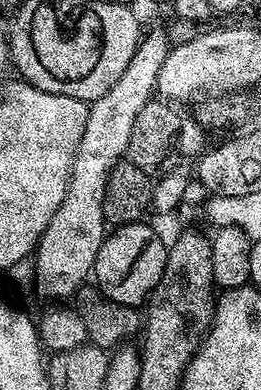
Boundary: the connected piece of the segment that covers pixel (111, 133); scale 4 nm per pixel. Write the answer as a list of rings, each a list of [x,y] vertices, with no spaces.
[[[154,27],[150,32],[143,34],[138,41],[136,53],[132,53],[132,61],[128,61],[128,69],[123,75],[100,97],[95,103],[89,104],[88,121],[84,125],[84,137],[74,154],[74,164],[70,170],[70,184],[64,193],[64,201],[60,201],[60,209],[52,213],[52,221],[48,221],[48,229],[40,237],[38,246],[32,255],[34,279],[38,291],[48,301],[66,301],[64,299],[77,296],[80,288],[91,278],[96,261],[96,253],[100,253],[100,245],[108,234],[108,220],[104,213],[104,197],[108,177],[117,163],[123,162],[123,155],[128,149],[128,137],[132,137],[132,125],[140,114],[140,109],[155,98],[158,86],[160,65],[164,65],[164,57],[168,57],[172,39],[169,39],[160,28]]]

